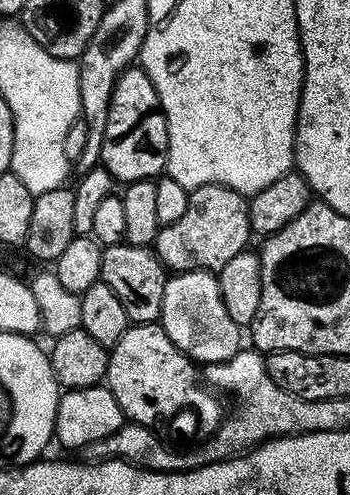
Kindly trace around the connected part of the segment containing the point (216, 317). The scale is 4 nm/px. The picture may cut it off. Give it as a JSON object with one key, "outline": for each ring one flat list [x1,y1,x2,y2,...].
{"outline":[[209,269,167,276,164,283,164,304,160,307,160,324,168,339,176,343,178,350,202,367,227,361,238,353,243,344,243,330,224,307,218,274]]}

